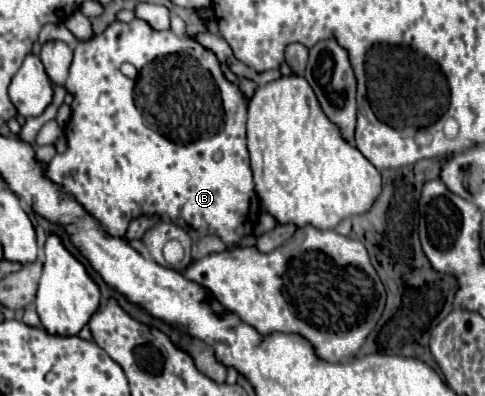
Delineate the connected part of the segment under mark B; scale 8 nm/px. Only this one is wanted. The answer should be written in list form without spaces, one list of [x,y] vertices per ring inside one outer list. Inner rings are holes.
[[[138,18],[128,24],[112,22],[102,34],[78,42],[66,90],[74,96],[70,104],[72,116],[64,128],[68,150],[50,160],[48,178],[56,180],[56,184],[64,184],[112,236],[126,234],[128,240],[142,238],[144,232],[154,226],[154,218],[150,216],[170,218],[176,226],[184,228],[192,240],[212,234],[224,244],[236,244],[244,232],[252,234],[260,213],[260,201],[254,192],[246,154],[248,98],[236,84],[224,78],[214,52],[188,36],[176,36],[172,30],[158,32]],[[124,62],[142,66],[136,80],[120,72]]]

